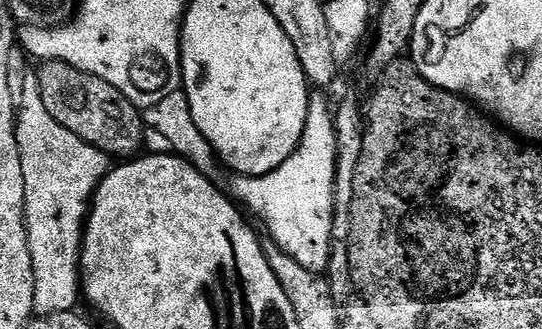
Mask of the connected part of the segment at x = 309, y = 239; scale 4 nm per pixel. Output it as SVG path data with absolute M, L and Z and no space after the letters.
M315 93L311 95L303 136L294 153L280 167L273 169L273 173L254 177L241 175L232 178L231 183L235 190L234 198L248 212L251 210L263 218L273 242L298 263L305 265L305 269L320 273L326 272L331 265L336 161L337 133L333 107L327 104L323 93Z

